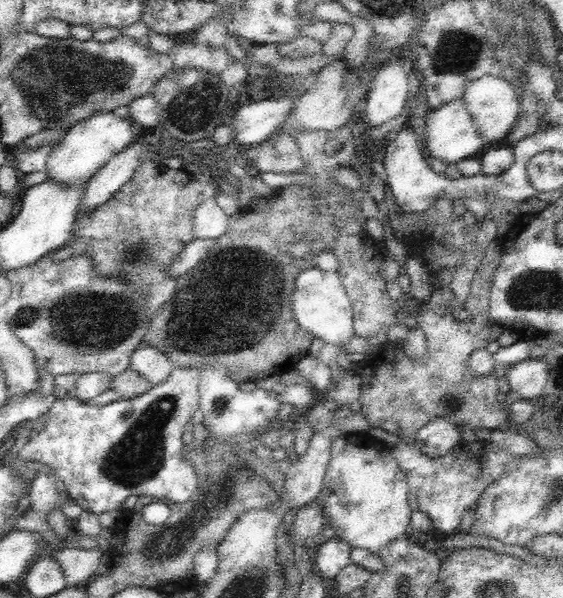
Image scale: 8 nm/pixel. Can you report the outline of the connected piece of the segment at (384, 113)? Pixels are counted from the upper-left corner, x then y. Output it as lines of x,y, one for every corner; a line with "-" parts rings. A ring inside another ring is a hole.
403,62
376,65
377,73
369,83
365,96
365,121
373,127
382,126
397,118
407,103
407,77

